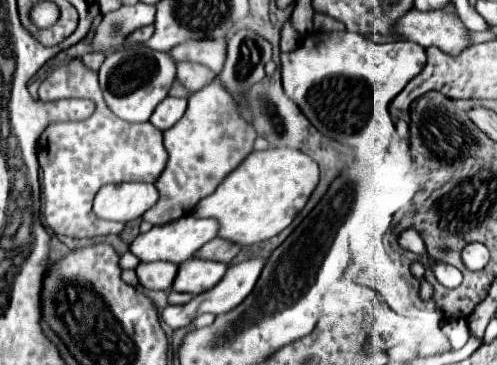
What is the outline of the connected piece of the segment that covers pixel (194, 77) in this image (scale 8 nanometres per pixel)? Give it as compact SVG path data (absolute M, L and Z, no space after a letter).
M180 61L178 63L178 81L190 91L200 91L204 85L212 83L214 77L216 75L204 65L188 63L188 61Z

